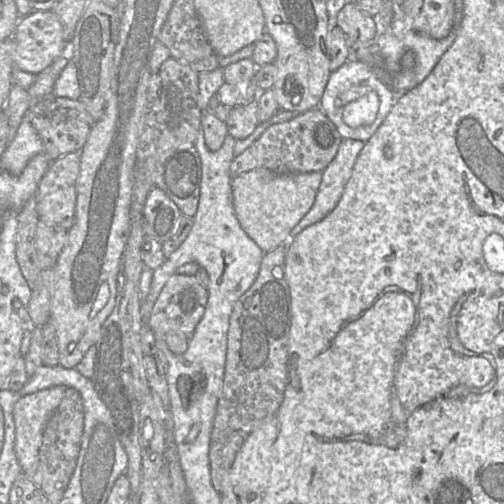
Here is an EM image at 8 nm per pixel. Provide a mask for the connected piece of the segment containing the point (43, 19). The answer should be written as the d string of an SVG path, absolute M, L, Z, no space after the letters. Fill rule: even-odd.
M52 10L32 11L20 18L12 38L15 44L14 67L36 75L69 51L62 24Z

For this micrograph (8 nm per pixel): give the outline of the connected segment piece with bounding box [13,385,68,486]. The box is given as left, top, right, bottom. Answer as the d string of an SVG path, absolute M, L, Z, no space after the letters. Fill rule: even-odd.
M64 385L52 386L18 398L13 408L15 425L15 455L22 472L36 485L41 485L41 471L39 464L39 448L42 443L43 431L46 423L61 403L68 387Z

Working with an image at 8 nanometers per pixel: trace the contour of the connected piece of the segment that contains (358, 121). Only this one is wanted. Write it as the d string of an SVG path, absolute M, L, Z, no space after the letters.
M350 57L331 73L318 107L336 126L342 139L357 139L365 143L389 114L396 96L374 69L355 57Z

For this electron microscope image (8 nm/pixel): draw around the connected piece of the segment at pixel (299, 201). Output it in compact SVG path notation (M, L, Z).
M256 168L231 180L233 208L245 233L267 253L288 244L293 227L314 204L322 171L309 173L274 173L266 168Z

